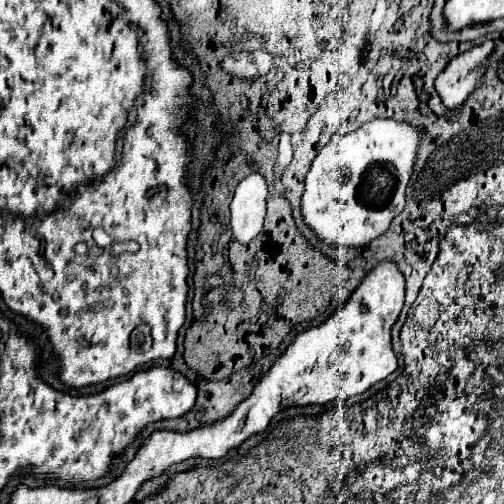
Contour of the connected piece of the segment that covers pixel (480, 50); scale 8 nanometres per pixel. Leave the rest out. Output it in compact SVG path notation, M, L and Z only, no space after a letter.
M484 41L466 53L456 55L436 79L436 89L448 109L458 109L476 91L488 57L494 53L494 41Z

